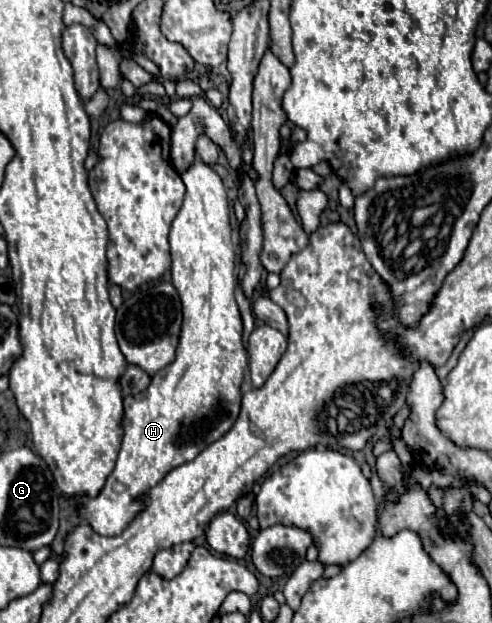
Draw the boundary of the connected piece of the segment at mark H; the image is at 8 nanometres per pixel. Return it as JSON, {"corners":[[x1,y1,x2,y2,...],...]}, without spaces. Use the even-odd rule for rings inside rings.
{"corners":[[195,158,193,164,181,172,181,180,187,188,185,200,181,210,177,212,169,244,171,244,171,258,173,258,173,286,177,288,183,304,183,328,177,346,177,358,159,370,149,388,137,396,125,396,125,436,121,442,121,450,115,462,113,472,109,474,105,488,97,498,81,498,79,514,103,536,121,534,131,518,143,508,141,496,145,490,155,486,167,472,181,466,183,462,193,460,201,454,207,446,217,442,231,426,235,424,239,410,241,410,241,386,245,380,247,370,247,348,243,344,243,320,235,302,235,250,231,242,231,208,227,200,225,186,221,178,213,172,209,164]]}

